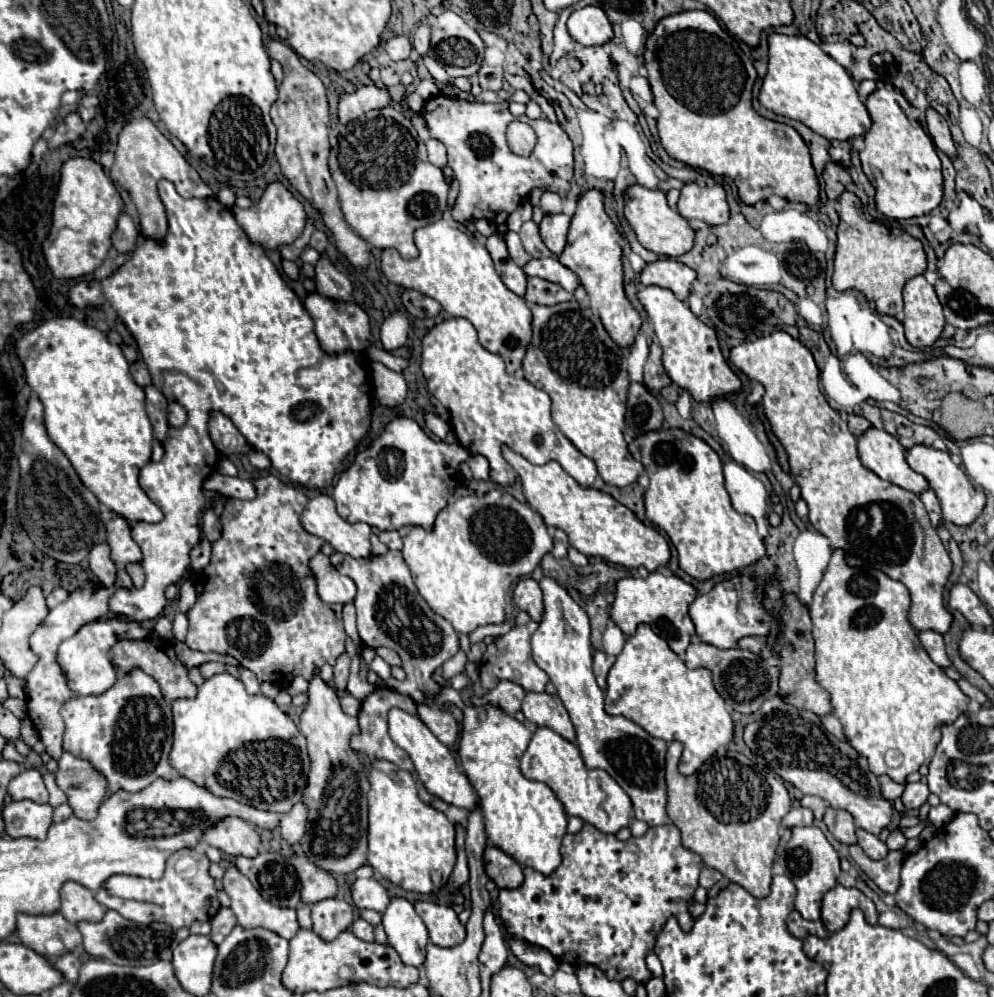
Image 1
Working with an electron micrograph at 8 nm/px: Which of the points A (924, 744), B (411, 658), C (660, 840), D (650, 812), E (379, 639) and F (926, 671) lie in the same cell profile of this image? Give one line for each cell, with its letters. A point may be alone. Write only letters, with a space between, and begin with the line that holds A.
A F
B E
C
D

